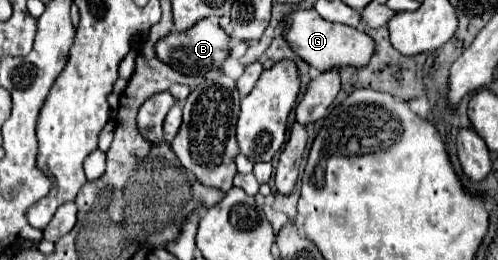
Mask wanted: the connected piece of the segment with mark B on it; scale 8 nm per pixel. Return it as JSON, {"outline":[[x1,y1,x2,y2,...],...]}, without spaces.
{"outline":[[203,19,203,21,197,21,191,29,183,33,171,31,167,37,159,39,155,43,155,53,163,63,171,65,175,71,183,75,205,75,209,71,217,71,219,65,229,55,229,37,217,25,215,19]]}

